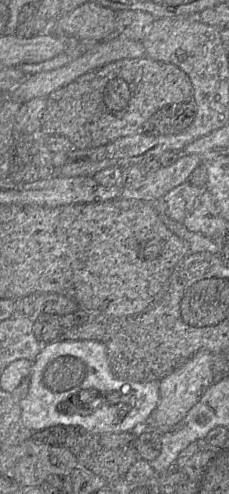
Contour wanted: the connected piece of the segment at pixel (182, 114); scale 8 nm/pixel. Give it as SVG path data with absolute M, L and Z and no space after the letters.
M194 101L167 104L150 116L139 132L152 136L178 134L190 127L196 113Z

